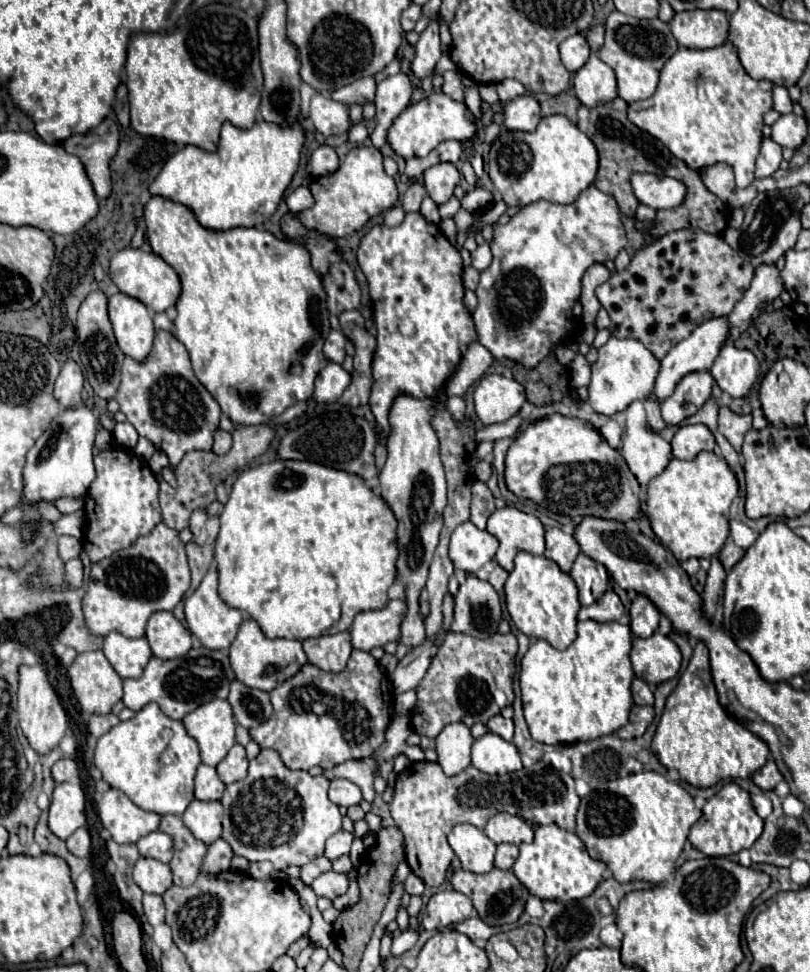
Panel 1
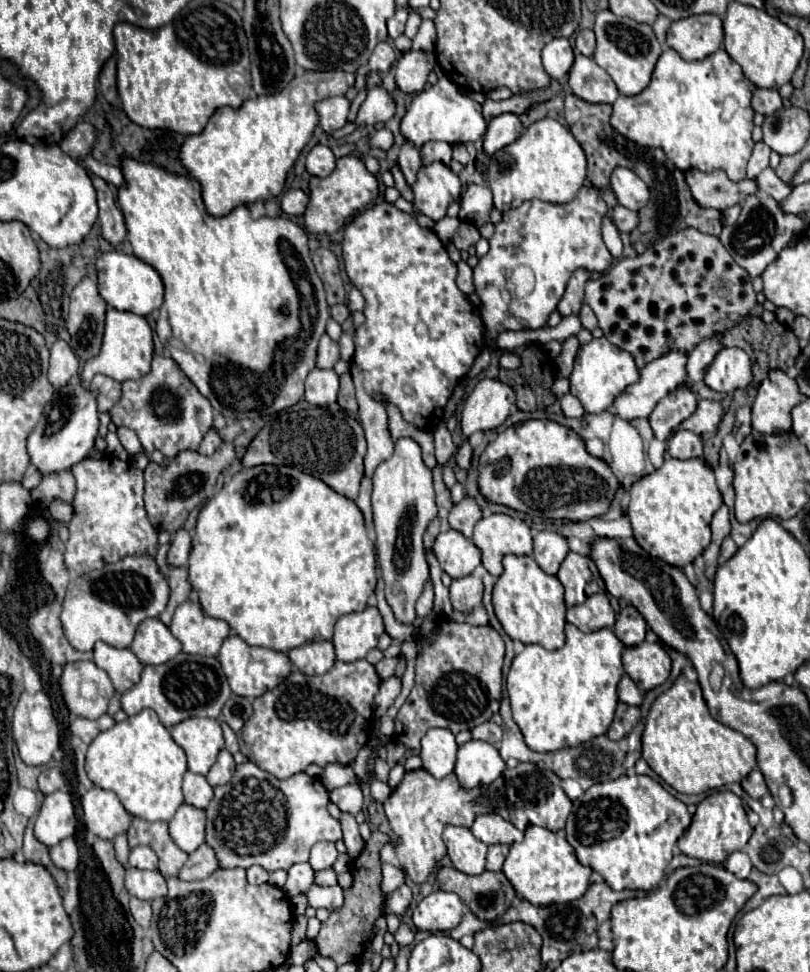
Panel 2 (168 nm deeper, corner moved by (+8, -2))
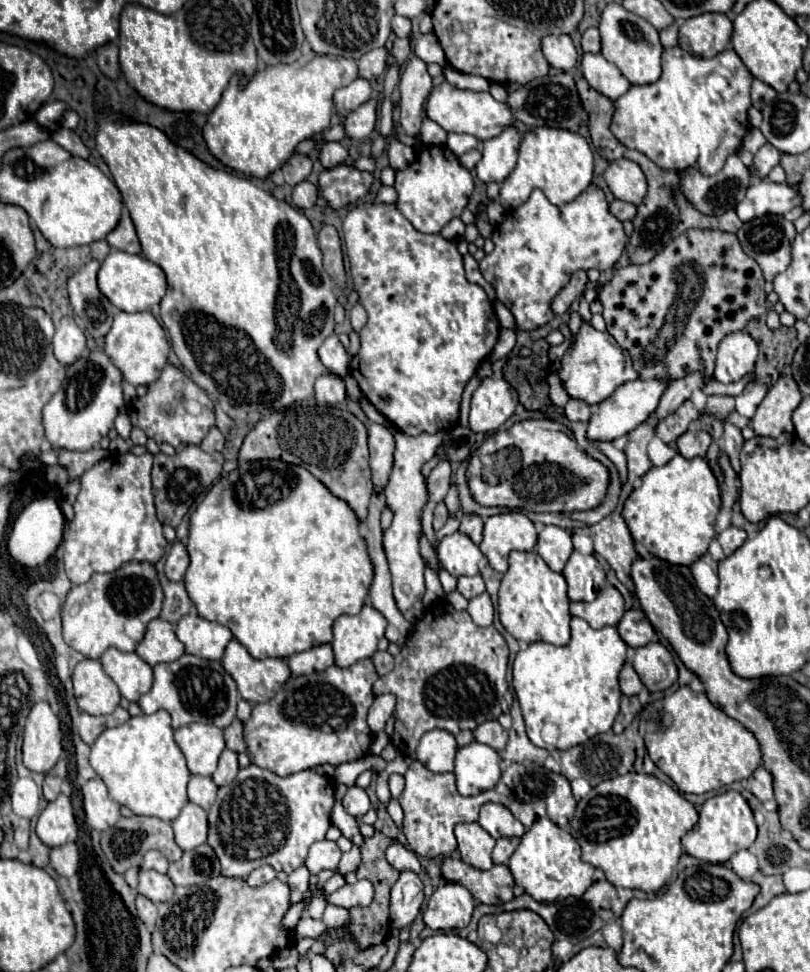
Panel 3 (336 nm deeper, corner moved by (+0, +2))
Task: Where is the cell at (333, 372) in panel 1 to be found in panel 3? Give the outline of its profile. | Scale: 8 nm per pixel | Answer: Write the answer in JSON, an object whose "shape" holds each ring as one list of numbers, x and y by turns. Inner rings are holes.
{"shape":[[327,371,325,375,317,377,315,397,317,397,317,403,323,403,323,405,333,405,333,403,345,401,347,395,345,395,343,379,337,377,337,373,333,373,333,371]]}

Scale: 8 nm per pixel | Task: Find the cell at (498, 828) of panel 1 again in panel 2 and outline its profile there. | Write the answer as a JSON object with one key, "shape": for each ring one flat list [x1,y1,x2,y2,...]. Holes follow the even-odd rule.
{"shape":[[485,813,485,815,477,815,475,823,471,827,473,835,477,839,481,839,483,843,491,845,491,843,517,843,523,841,523,833,509,821,505,821,501,815,497,813]]}

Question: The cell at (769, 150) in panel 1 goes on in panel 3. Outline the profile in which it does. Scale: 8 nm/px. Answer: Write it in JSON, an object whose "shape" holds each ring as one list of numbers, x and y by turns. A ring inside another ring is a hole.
{"shape":[[765,143,757,153,755,153,755,167,757,167,757,173,759,173,759,177,767,177,769,175,769,171,779,163,779,151,773,147,773,145,769,145,769,143]]}

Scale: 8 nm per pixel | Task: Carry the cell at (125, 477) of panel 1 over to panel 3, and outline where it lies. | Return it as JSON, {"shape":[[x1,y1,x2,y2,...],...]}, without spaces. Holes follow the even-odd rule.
{"shape":[[113,453,81,475,81,491,73,503,75,517,65,527,61,543,65,571,73,585,89,581,93,573,111,573,127,561,157,563,165,555,167,539,155,517,151,493,151,461,151,453,141,457]]}

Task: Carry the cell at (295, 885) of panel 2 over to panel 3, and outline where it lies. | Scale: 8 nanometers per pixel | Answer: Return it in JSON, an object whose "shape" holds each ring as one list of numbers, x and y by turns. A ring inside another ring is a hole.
{"shape":[[305,865,297,867,293,873,289,873,289,887,291,887,291,903,297,903,301,901,303,893,309,889,309,869,305,869]]}

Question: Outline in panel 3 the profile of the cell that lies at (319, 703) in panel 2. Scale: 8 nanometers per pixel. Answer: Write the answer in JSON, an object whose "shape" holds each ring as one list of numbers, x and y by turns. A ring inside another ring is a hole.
{"shape":[[371,659,357,661,355,665,345,669,341,669,339,665,331,665,321,673,311,673,301,677,291,675,289,681,285,681,285,685,269,701,257,703,253,707,251,719,245,723,245,743,251,763,259,765,261,769,269,769,277,775,293,775,325,763,337,767,341,763,367,755,373,735,365,717,375,699,373,683,377,679,379,675]]}

